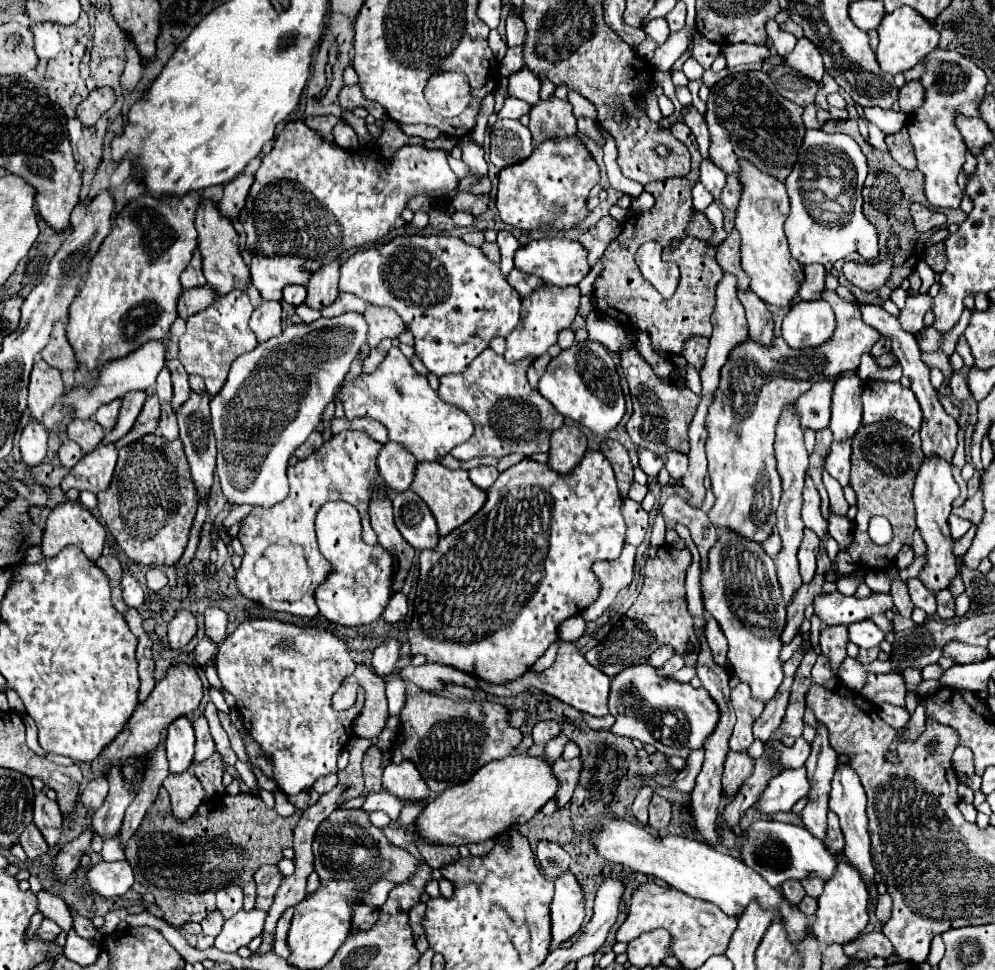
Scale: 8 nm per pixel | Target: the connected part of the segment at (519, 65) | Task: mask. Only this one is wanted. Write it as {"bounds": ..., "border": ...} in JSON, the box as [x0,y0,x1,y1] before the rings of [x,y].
{"bounds":[501,46,525,78],"border":[[[521,46],[507,50],[507,54],[505,54],[503,62],[501,62],[501,76],[503,76],[503,78],[509,78],[511,74],[523,70],[525,62],[523,62],[523,54],[521,54],[521,52],[523,52]]]}

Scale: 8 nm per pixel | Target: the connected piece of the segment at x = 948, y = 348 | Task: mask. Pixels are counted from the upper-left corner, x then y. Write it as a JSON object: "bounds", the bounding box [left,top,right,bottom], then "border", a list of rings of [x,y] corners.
{"bounds":[915,309,971,356],"border":[[[964,309],[961,320],[945,334],[935,328],[923,328],[919,334],[915,334],[919,350],[921,352],[943,352],[943,354],[951,356],[955,352],[955,346],[957,346],[961,334],[965,332],[965,328],[969,324],[969,316],[971,316],[971,311]]]}

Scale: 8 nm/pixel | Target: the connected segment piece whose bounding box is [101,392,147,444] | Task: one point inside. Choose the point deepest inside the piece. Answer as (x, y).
(132, 403)

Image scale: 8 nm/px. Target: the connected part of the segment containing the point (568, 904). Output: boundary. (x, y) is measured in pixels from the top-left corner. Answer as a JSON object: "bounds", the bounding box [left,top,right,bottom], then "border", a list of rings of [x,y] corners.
{"bounds":[551,872,585,948],"border":[[[573,872],[555,880],[555,898],[551,902],[551,948],[573,938],[585,918],[585,892]]]}

